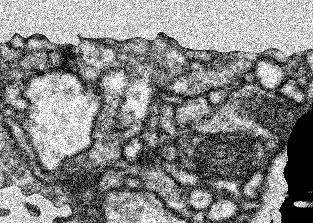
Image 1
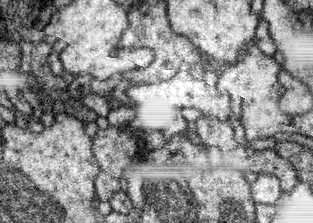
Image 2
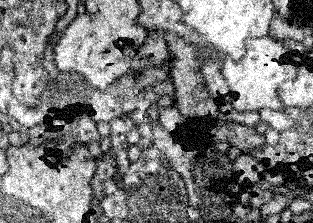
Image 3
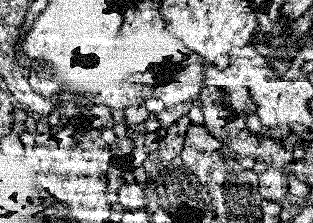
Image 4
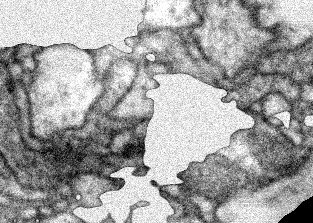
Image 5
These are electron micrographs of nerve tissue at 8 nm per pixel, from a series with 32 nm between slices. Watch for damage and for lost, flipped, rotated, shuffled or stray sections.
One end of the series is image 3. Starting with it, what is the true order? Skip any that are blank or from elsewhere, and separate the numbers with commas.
3, 4, 1, 5, 2

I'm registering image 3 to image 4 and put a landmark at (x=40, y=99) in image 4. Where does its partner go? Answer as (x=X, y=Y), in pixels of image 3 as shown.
(x=24, y=109)

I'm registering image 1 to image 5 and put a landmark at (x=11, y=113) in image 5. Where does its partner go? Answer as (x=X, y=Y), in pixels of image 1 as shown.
(x=17, y=156)

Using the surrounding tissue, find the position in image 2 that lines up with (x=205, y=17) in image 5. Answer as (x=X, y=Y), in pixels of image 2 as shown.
(x=241, y=63)

